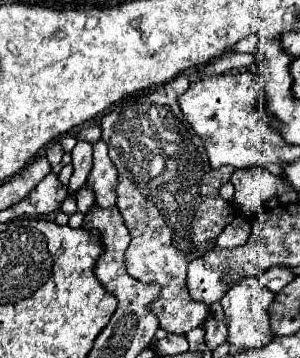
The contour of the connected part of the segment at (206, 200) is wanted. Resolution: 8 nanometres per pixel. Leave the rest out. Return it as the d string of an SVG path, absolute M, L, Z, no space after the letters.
M179 74L171 82L143 94L127 96L111 112L101 118L103 140L109 148L109 158L113 160L119 178L115 186L117 208L125 218L125 226L131 230L131 244L125 252L127 274L145 284L159 284L159 296L149 304L149 310L159 318L161 328L171 334L187 334L189 330L201 326L209 318L209 306L197 302L189 296L185 286L187 264L205 252L215 248L217 236L227 224L233 222L237 210L231 202L223 200L219 188L229 182L229 170L211 170L207 162L207 152L203 140L191 130L183 118L177 98L189 88L189 76Z

